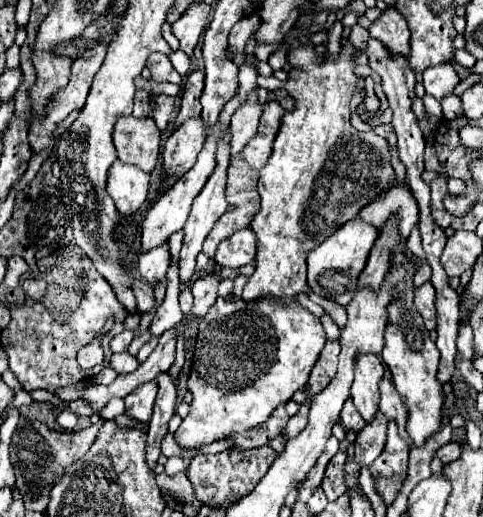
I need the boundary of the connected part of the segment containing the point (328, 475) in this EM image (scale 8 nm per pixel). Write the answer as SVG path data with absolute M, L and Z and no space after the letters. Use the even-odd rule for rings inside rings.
M338 451L328 467L326 467L326 473L324 473L324 481L322 481L322 491L326 493L328 501L336 501L340 495L346 493L346 483L344 483L344 471L342 471L342 465L346 461L346 453Z

